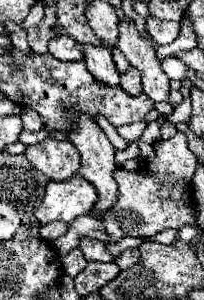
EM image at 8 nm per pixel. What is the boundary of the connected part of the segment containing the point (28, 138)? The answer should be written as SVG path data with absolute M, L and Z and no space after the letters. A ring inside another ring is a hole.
M23 129L19 136L19 141L21 143L25 143L25 145L33 145L33 143L39 143L39 141L43 141L45 137L47 137L47 129L43 129L43 131L39 131L39 133L31 133L26 129Z

